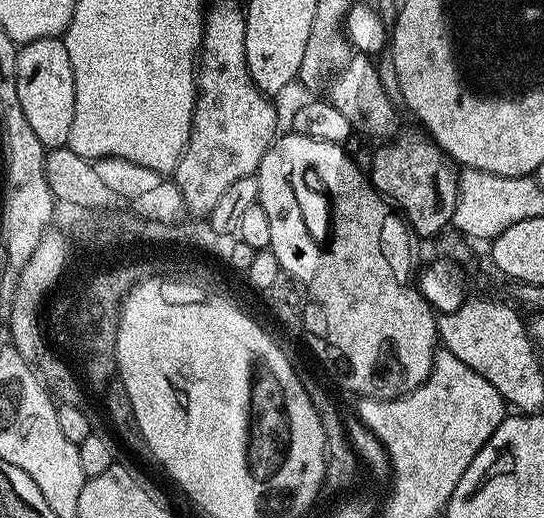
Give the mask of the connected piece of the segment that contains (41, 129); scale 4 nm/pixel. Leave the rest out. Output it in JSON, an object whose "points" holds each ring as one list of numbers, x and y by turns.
{"points":[[63,37,43,38,23,43,16,55,16,76,19,103,27,123,45,148,67,147,70,124,74,124,74,68,70,68,70,56,66,52]]}

